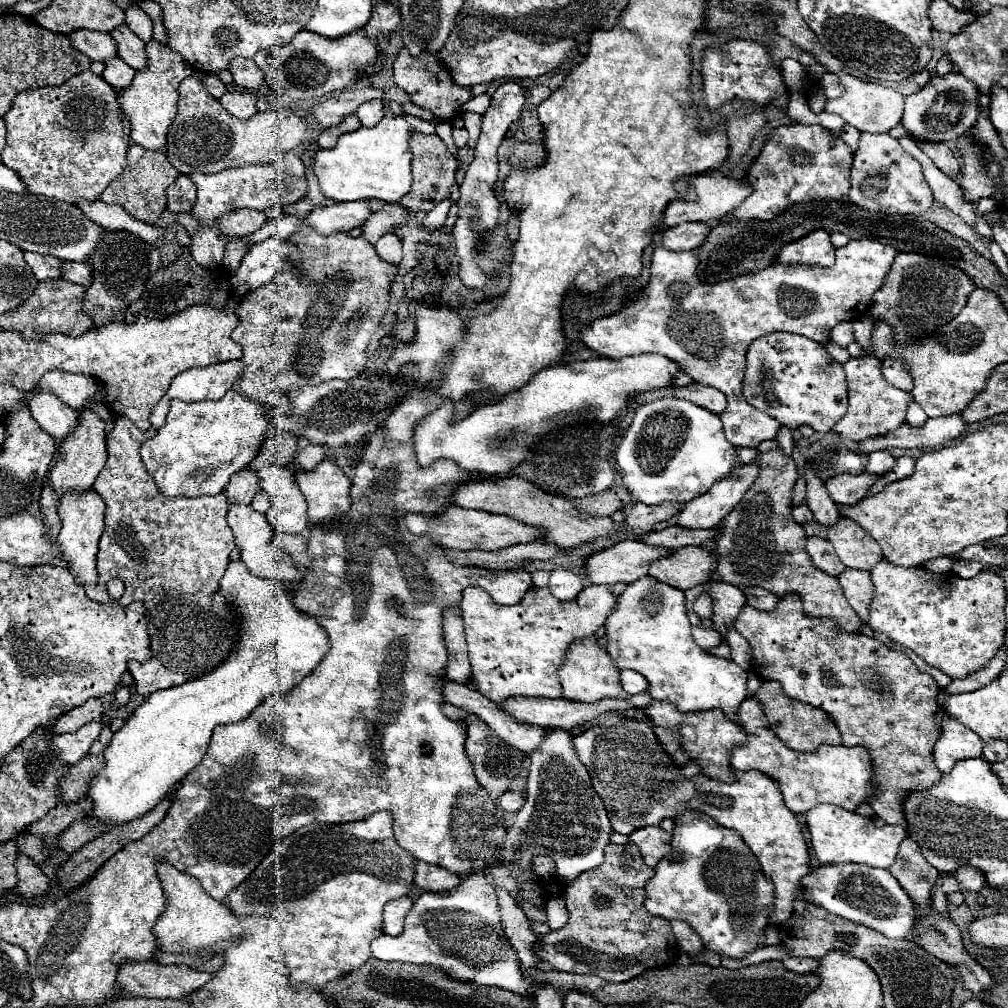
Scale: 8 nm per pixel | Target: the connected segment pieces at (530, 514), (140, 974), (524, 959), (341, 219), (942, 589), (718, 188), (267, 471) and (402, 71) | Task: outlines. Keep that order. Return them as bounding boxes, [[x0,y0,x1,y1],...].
[[453,477,619,549],[117,961,213,999],[495,887,539,969],[307,199,373,235],[869,561,1005,679],[661,175,753,229],[257,465,307,533],[393,47,471,121]]

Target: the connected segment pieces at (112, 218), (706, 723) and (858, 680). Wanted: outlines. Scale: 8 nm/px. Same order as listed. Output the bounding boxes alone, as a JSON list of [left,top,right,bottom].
[[77,201,161,243],[643,699,747,783],[735,593,941,827]]

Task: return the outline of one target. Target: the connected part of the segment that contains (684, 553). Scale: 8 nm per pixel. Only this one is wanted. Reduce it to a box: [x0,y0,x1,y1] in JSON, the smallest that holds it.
[649,547,717,591]

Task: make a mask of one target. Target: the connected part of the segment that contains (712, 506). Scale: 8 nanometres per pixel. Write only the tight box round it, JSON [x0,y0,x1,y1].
[677,461,759,529]

